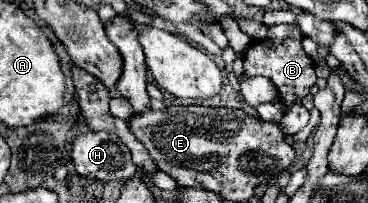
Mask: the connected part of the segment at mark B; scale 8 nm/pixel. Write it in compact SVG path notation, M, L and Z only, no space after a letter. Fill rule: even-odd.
M273 25L269 29L267 41L253 41L249 51L243 57L245 75L247 77L255 77L255 75L267 77L277 87L279 99L285 105L285 109L289 109L295 101L301 101L317 81L315 63L303 51L301 39L303 39L303 35L297 25Z

